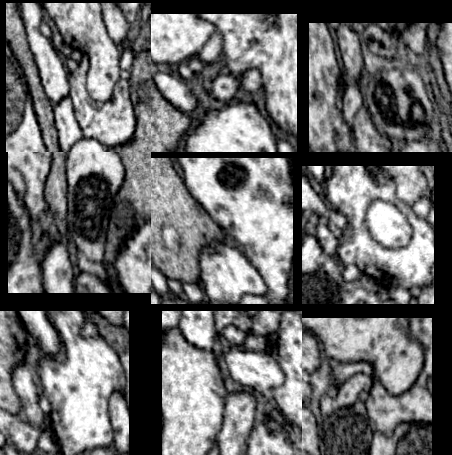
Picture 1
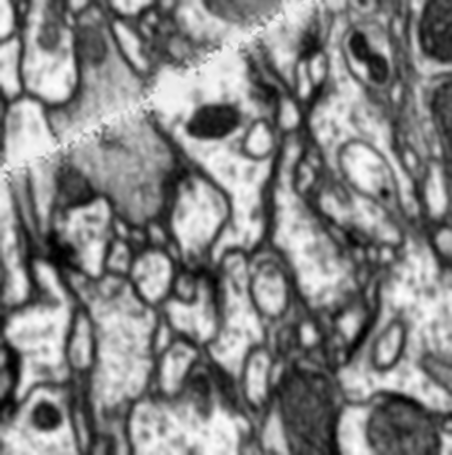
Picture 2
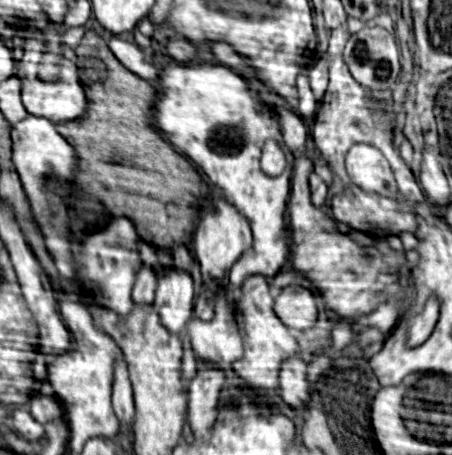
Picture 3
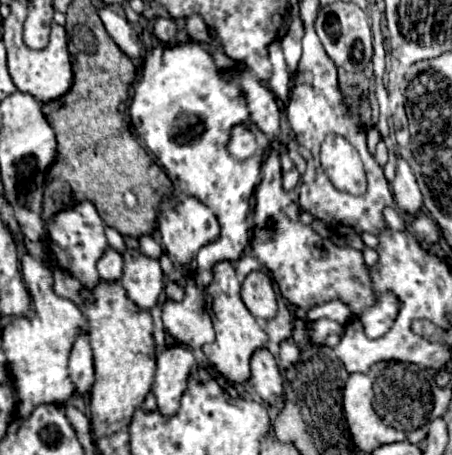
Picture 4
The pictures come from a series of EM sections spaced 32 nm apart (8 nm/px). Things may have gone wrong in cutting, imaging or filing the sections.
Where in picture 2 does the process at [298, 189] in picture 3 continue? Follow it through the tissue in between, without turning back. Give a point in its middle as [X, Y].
[324, 272]

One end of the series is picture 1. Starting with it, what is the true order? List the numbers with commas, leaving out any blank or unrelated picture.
1, 4, 3, 2

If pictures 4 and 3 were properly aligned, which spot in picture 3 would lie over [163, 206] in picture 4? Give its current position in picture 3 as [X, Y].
[203, 215]

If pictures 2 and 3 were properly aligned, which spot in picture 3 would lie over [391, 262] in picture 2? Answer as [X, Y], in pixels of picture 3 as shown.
[415, 246]

